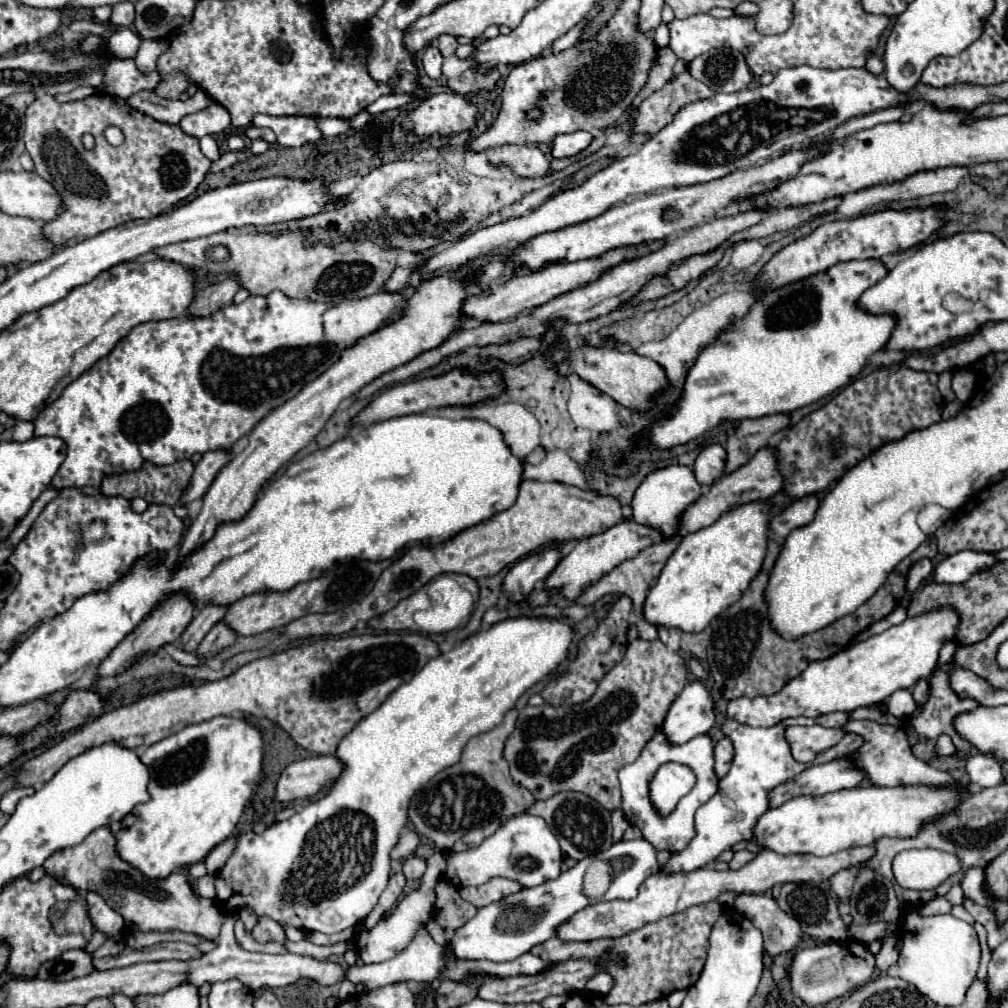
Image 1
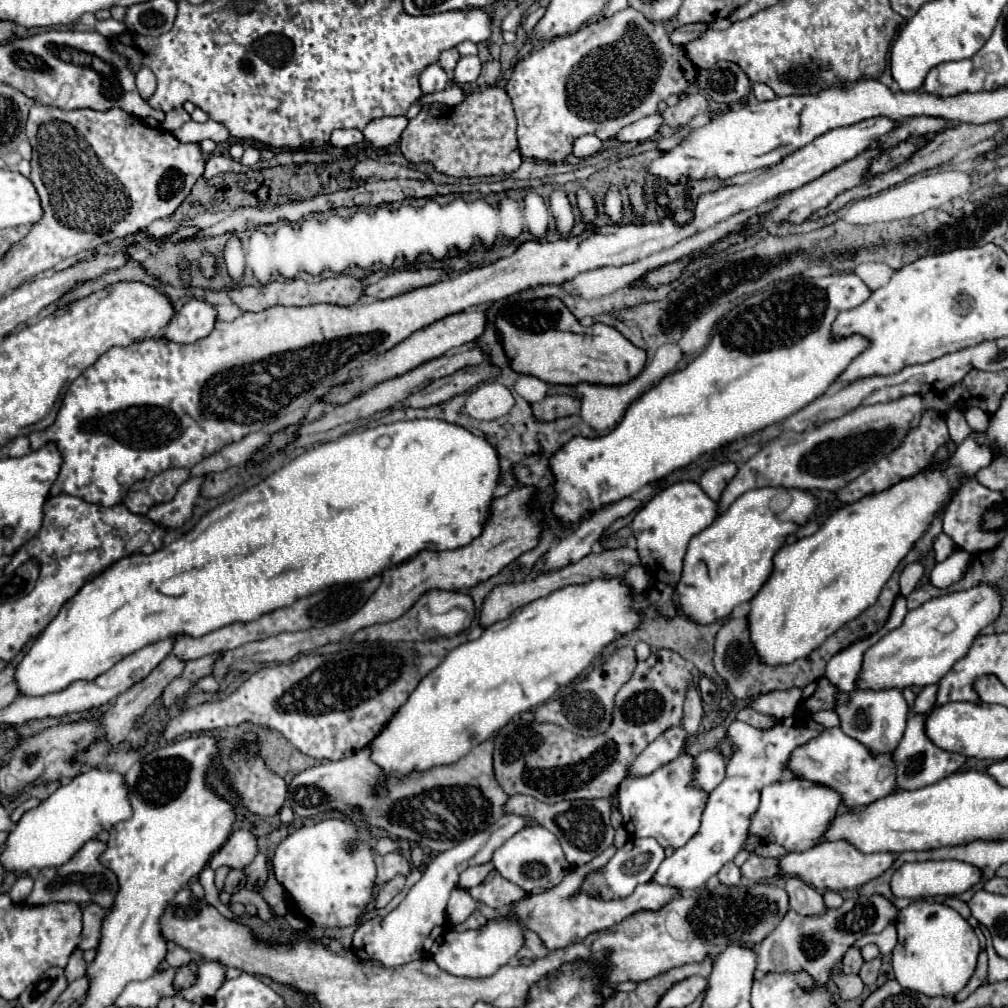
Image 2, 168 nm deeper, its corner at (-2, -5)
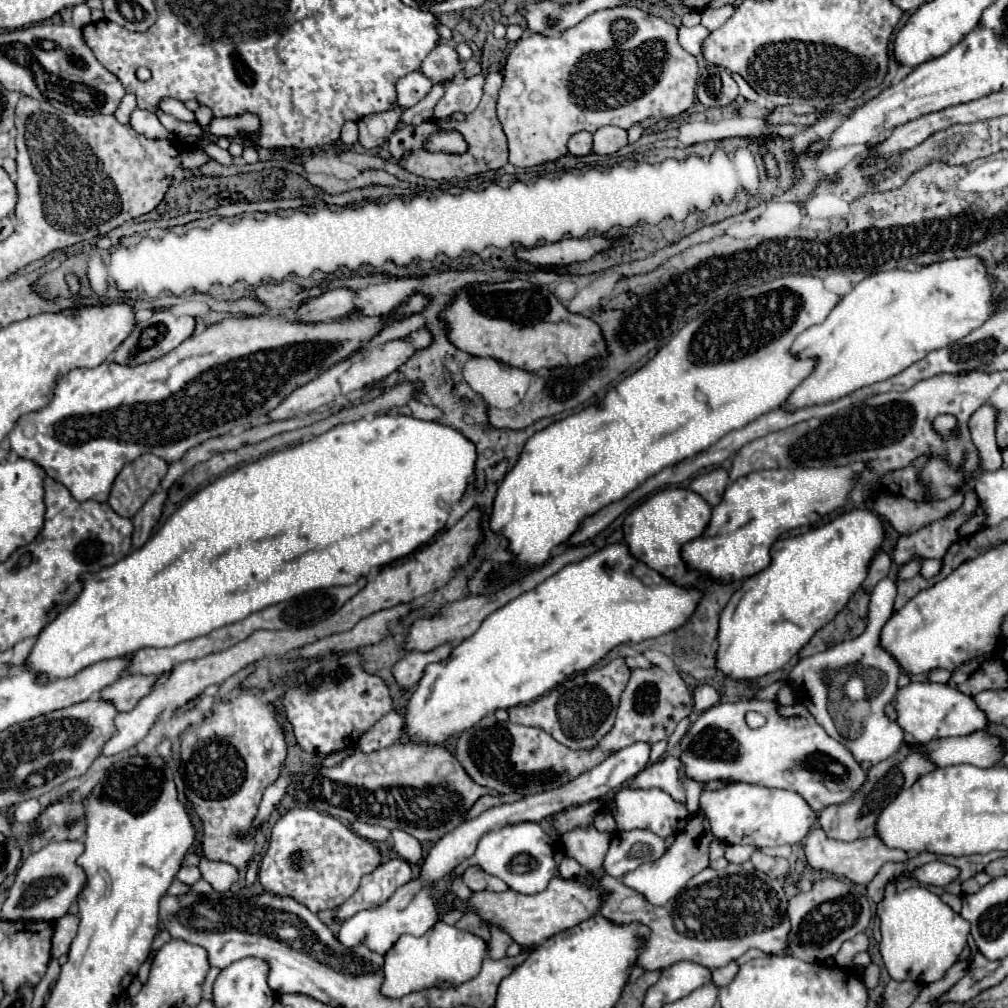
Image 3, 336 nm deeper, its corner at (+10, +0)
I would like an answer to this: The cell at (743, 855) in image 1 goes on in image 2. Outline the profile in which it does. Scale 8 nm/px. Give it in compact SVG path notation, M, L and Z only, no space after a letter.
M752 853L740 869L748 881L770 881L780 875L780 867L778 867L776 859L758 857L756 853Z

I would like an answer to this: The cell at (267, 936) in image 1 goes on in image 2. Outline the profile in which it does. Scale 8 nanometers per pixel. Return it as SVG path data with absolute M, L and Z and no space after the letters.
M266 860L268 869L268 879L261 890L261 895L266 899L266 903L270 903L272 909L276 909L278 913L284 911L284 899L282 899L282 885L274 879L274 872L270 861Z

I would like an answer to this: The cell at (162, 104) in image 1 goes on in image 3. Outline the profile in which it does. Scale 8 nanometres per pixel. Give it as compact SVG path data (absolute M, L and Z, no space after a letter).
M162 98L160 100L160 106L158 106L162 112L166 114L172 114L176 116L178 120L184 120L184 122L194 122L194 112L190 112L180 100L174 100L174 98Z

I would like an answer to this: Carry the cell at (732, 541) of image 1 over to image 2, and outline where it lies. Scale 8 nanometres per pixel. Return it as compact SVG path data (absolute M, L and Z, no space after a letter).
M760 487L740 495L724 513L716 517L716 521L710 527L700 531L688 543L682 579L676 587L676 591L680 593L680 607L684 607L684 611L688 611L692 619L696 619L696 623L712 623L716 619L728 617L736 605L750 601L768 581L774 567L772 557L776 555L776 551L784 545L788 535L796 533L798 527L808 523L816 507L818 507L818 497L802 489Z

